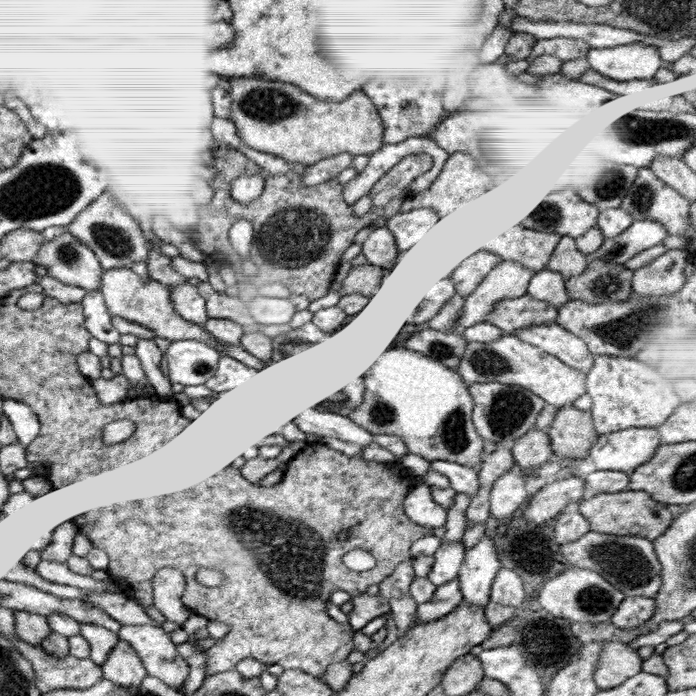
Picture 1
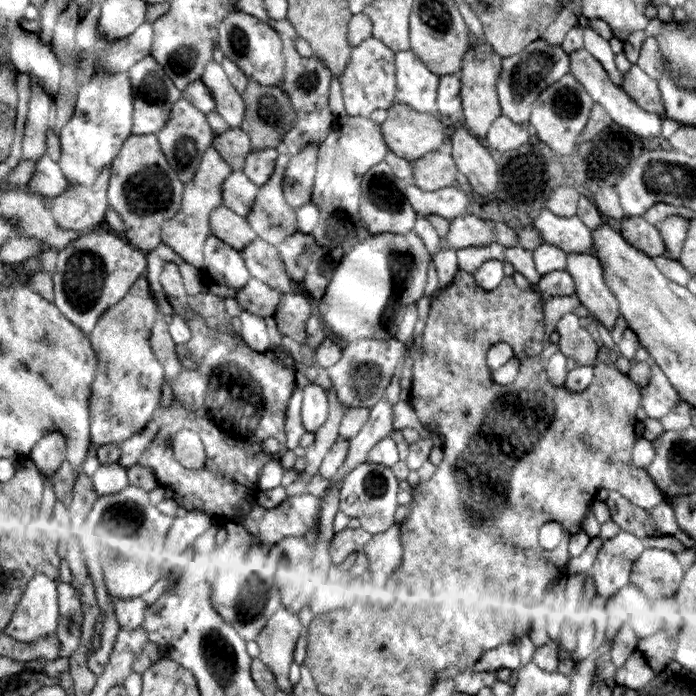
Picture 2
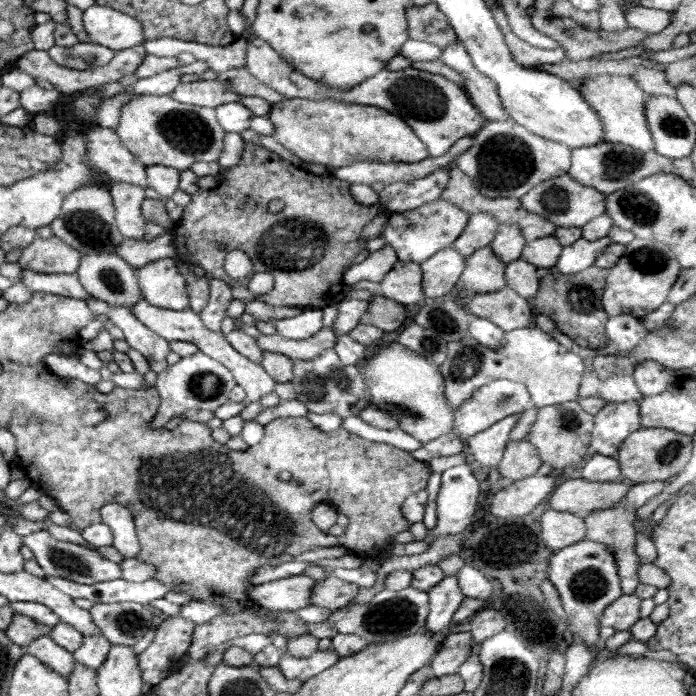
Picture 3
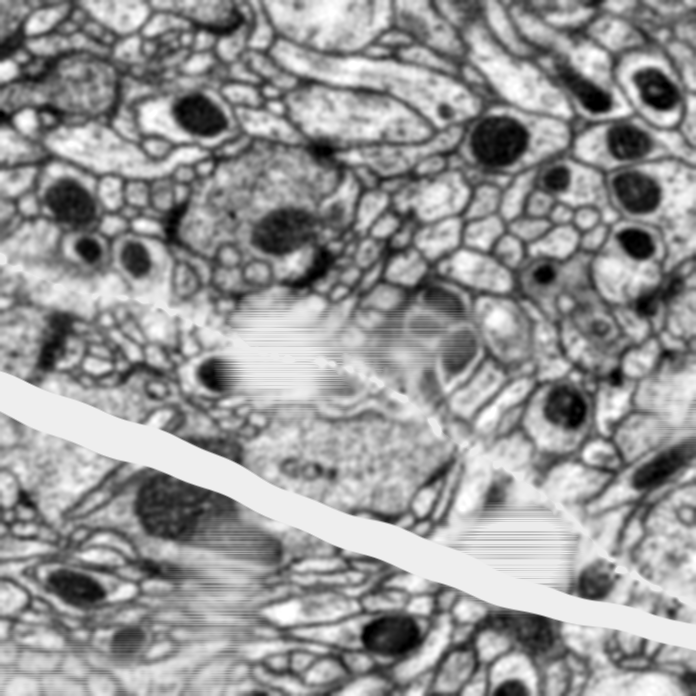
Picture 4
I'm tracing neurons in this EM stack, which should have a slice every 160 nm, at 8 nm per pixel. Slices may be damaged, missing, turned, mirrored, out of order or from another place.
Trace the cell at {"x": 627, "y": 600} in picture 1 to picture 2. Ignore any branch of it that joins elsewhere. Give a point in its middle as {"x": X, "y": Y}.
{"x": 587, "y": 69}

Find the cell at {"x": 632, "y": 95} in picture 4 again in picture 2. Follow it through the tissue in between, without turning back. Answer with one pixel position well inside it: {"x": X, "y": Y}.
{"x": 120, "y": 15}

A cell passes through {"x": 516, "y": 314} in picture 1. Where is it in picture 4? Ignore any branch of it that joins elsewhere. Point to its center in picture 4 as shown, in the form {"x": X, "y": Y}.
{"x": 480, "y": 234}

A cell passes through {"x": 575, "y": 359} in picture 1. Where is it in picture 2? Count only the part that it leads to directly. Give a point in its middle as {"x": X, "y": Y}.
{"x": 299, "y": 179}

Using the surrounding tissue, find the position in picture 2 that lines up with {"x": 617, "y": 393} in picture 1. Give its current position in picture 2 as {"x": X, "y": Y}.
{"x": 361, "y": 88}

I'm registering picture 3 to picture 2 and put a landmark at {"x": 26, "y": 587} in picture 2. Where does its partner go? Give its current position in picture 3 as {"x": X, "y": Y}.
{"x": 117, "y": 10}

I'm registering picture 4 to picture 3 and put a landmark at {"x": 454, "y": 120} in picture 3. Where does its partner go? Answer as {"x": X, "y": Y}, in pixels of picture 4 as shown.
{"x": 449, "y": 104}

